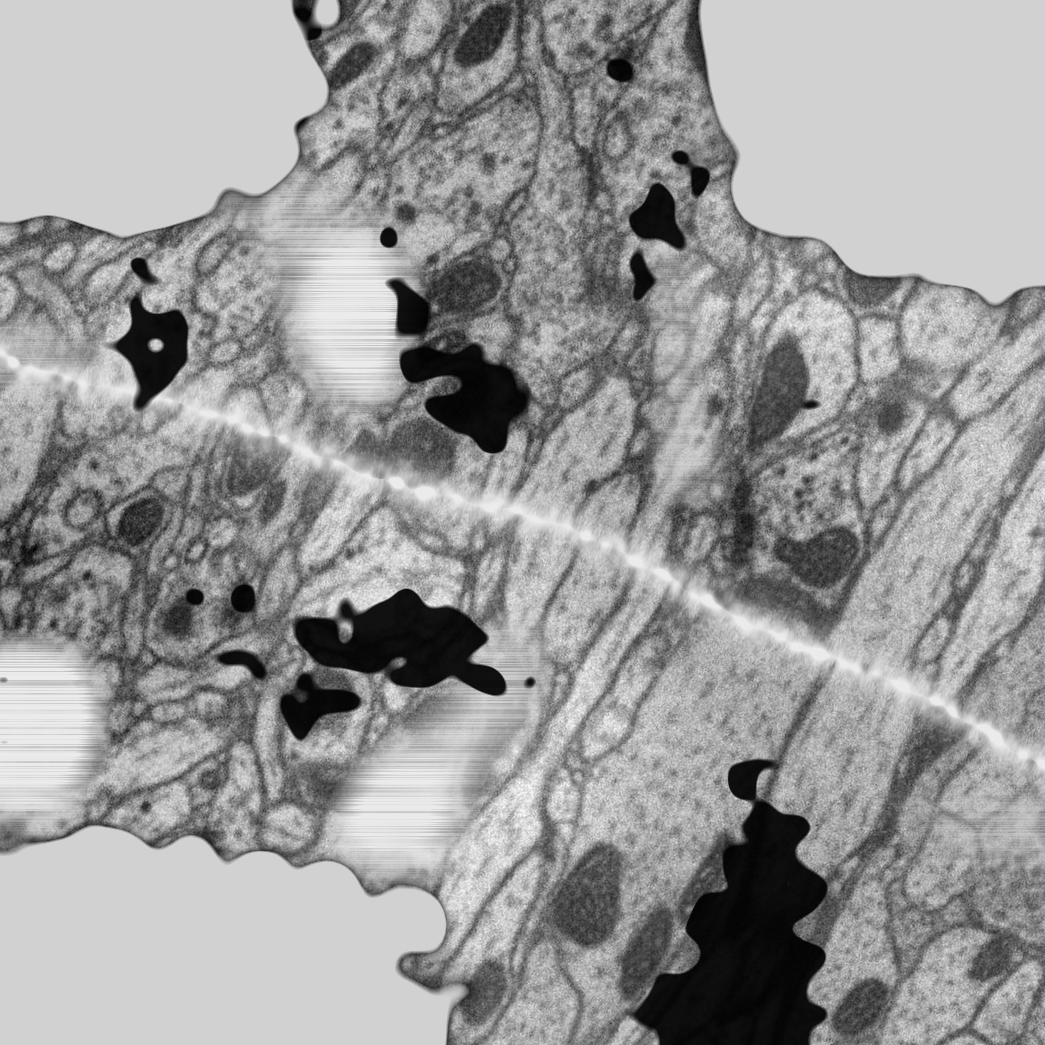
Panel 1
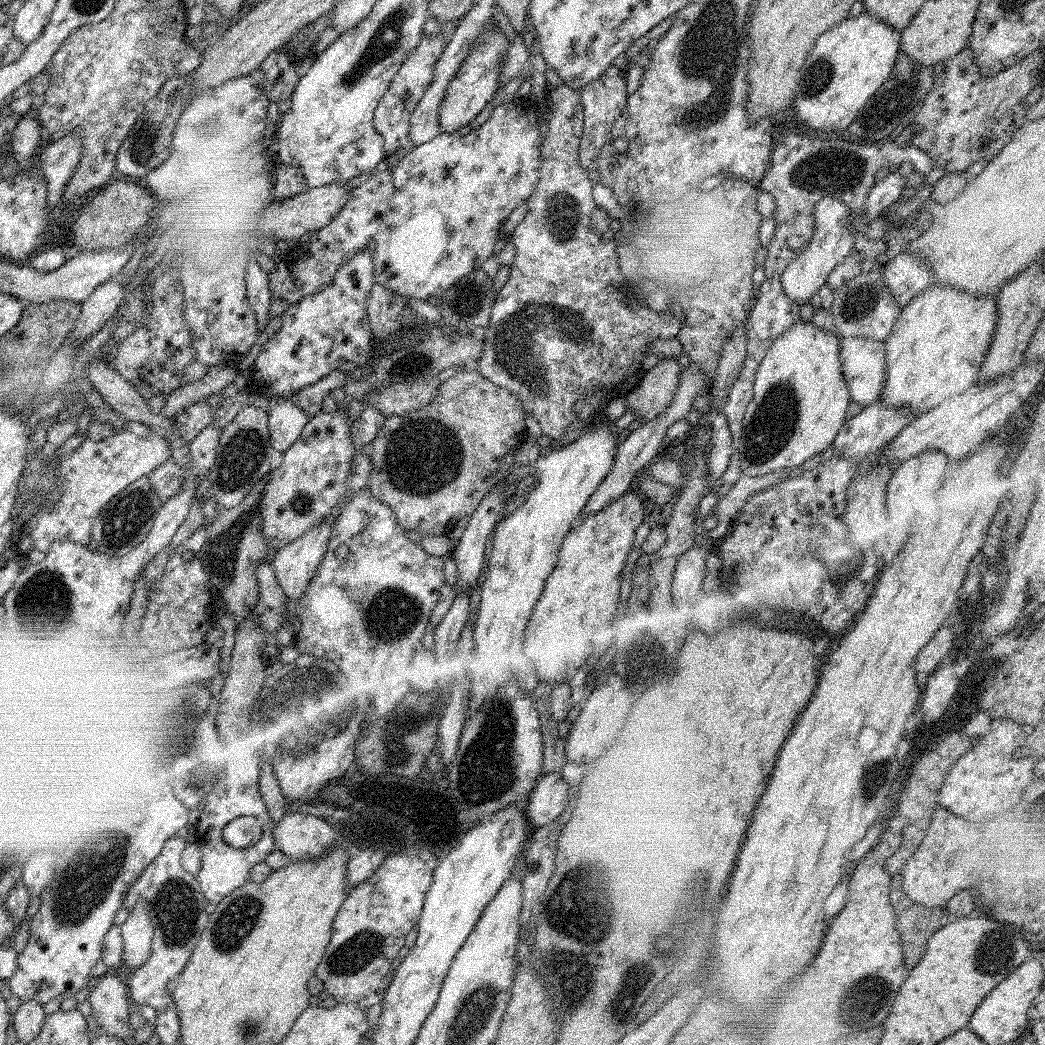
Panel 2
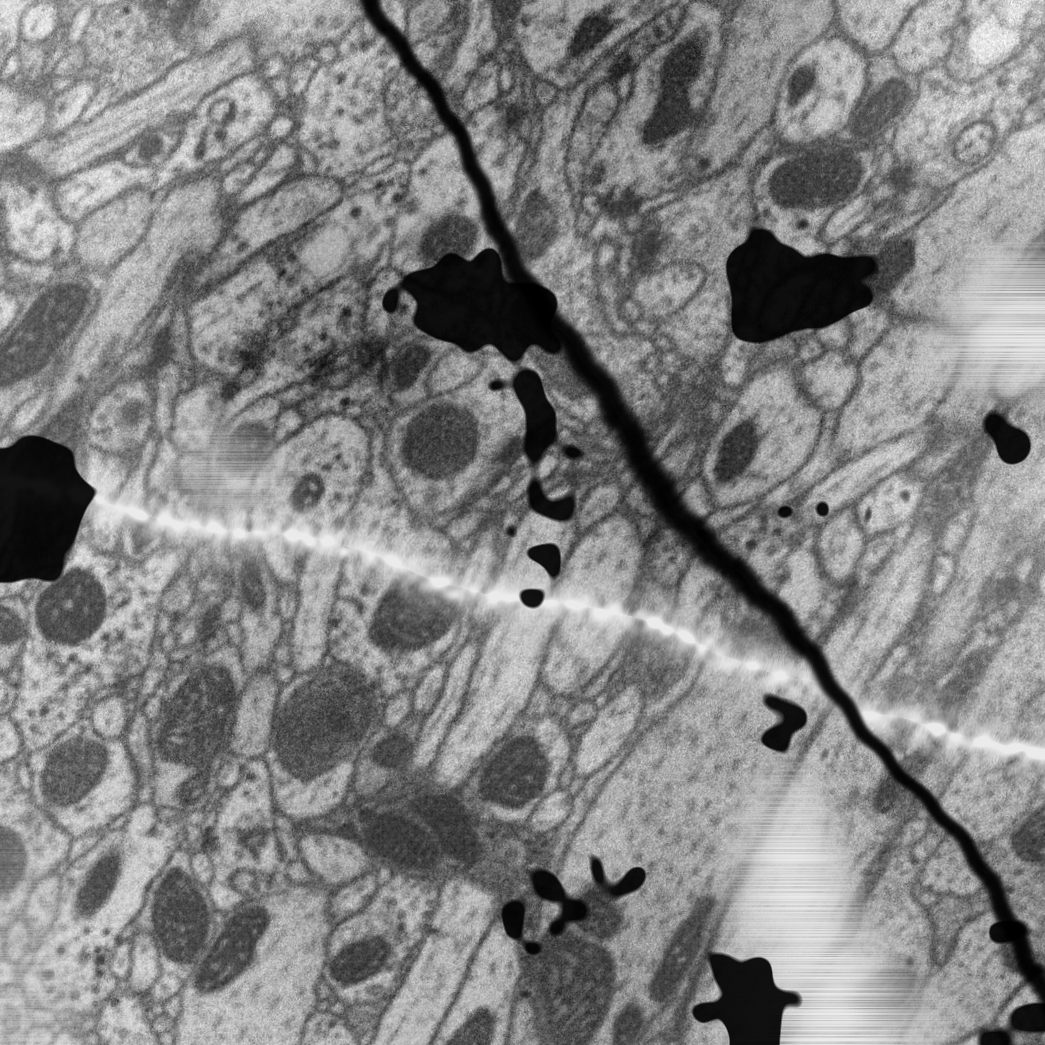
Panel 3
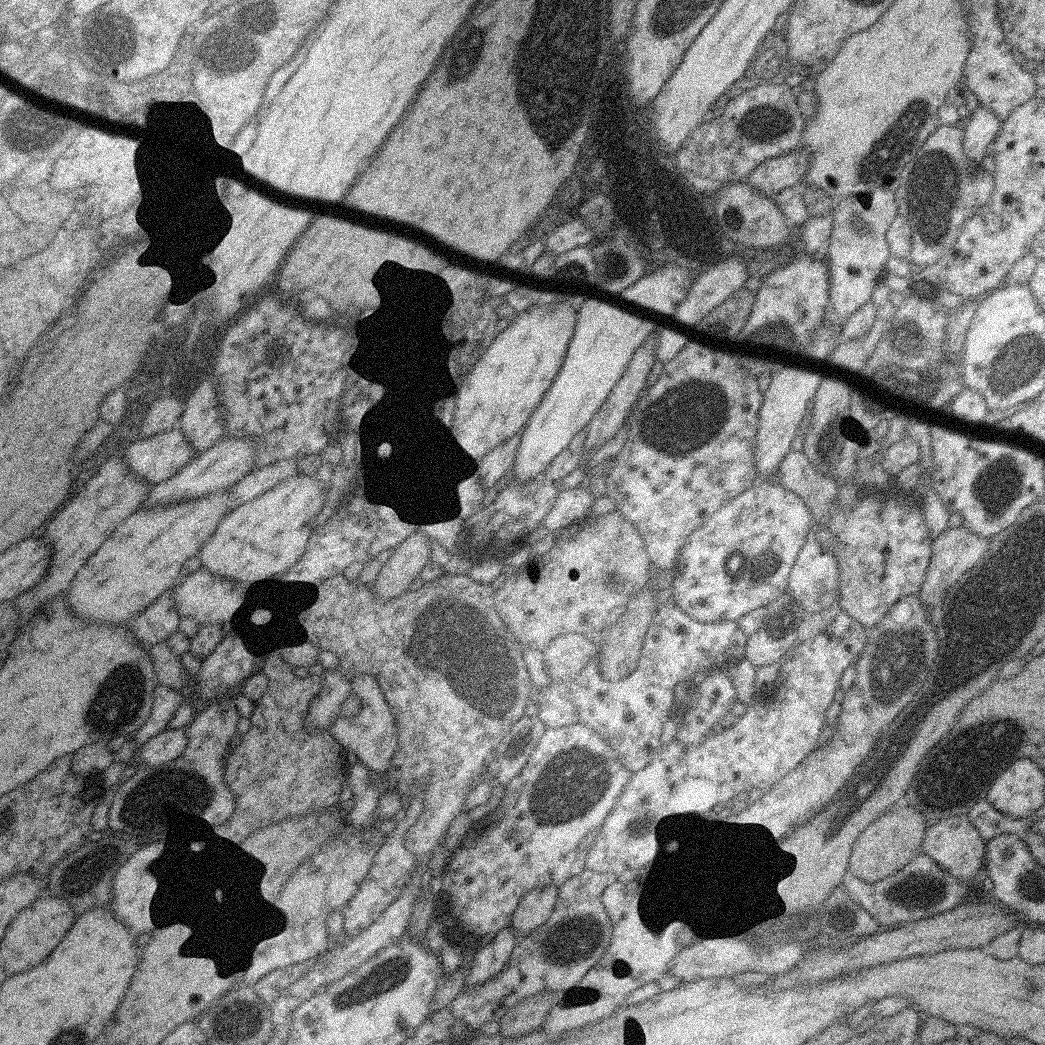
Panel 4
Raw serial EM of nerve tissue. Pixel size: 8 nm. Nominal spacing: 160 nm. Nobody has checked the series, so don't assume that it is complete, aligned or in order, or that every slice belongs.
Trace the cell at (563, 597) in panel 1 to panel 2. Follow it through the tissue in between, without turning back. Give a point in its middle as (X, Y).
(583, 592)

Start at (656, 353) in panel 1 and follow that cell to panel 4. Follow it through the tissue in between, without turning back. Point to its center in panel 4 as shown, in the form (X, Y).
(410, 555)

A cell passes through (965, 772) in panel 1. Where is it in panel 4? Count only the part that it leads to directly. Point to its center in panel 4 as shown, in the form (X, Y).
(103, 155)

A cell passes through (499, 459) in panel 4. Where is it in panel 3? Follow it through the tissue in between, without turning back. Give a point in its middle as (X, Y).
(602, 501)

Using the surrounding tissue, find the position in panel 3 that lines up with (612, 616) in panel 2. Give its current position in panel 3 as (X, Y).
(633, 592)

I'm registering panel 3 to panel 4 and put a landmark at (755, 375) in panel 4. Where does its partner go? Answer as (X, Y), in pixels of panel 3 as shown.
(337, 681)

